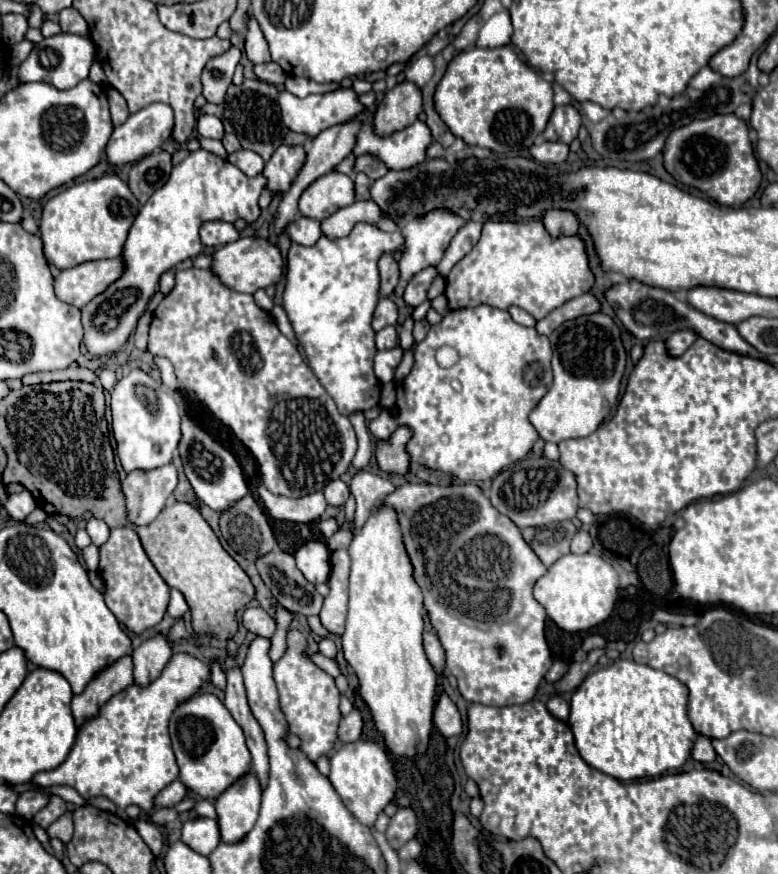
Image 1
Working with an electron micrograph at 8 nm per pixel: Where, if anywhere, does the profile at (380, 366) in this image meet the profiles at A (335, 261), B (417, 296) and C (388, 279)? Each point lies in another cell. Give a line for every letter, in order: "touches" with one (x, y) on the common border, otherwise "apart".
A: touches (373, 369)
B: apart
C: apart

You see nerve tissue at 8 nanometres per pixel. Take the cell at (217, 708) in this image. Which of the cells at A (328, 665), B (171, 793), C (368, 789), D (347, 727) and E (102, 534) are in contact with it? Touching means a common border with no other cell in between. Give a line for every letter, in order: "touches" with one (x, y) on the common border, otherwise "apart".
A: apart
B: touches (184, 784)
C: apart
D: apart
E: apart

